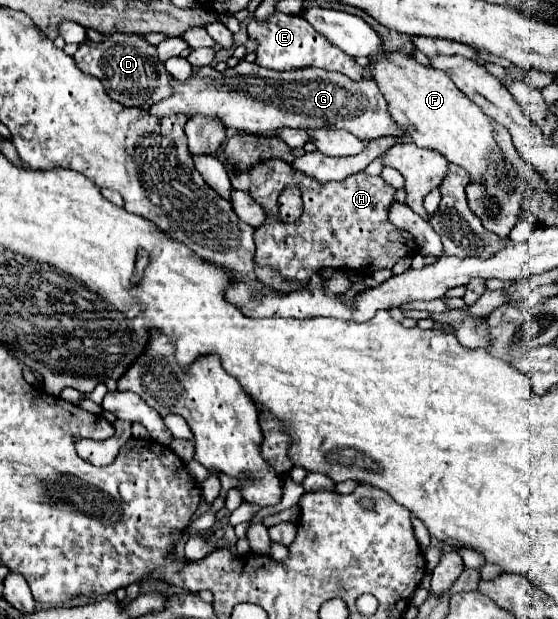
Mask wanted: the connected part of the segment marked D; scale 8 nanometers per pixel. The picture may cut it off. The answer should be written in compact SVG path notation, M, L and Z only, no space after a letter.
M114 33L106 35L102 43L84 43L78 47L74 61L84 73L98 77L106 87L106 93L126 107L148 109L152 103L172 93L170 89L172 77L164 69L164 63L158 59L156 47L148 45L140 35Z

